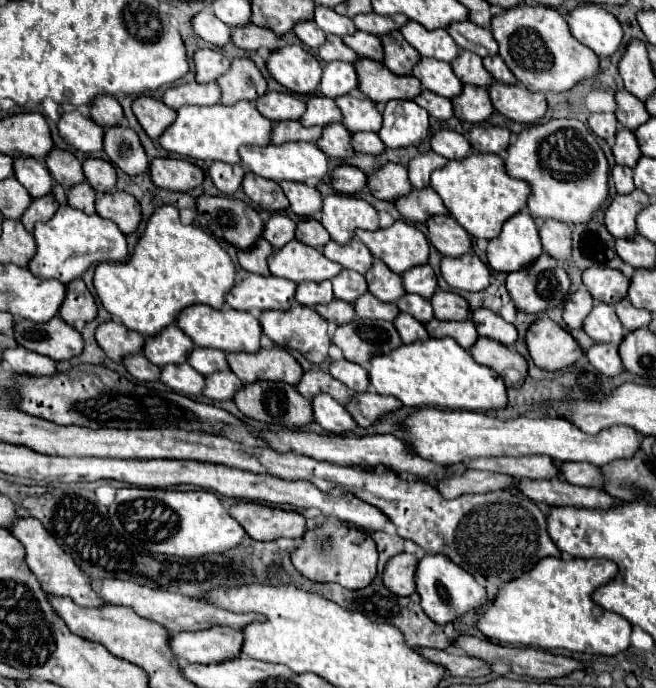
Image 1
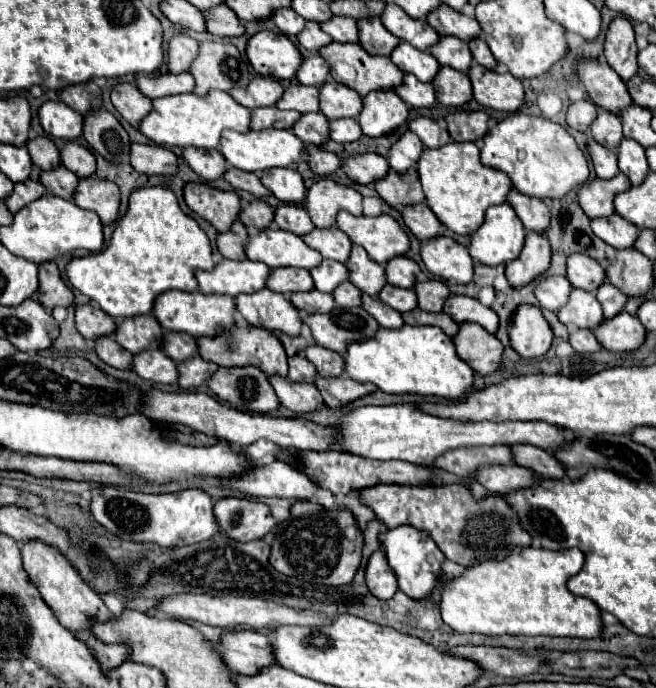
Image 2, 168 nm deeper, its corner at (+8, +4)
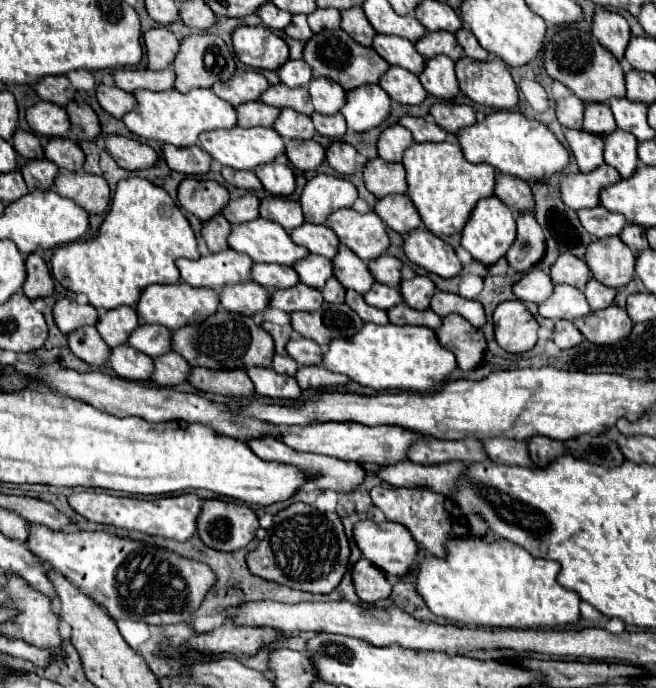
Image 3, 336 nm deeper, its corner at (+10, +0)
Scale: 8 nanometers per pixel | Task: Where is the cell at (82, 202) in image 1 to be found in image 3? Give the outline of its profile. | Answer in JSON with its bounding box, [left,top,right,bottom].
[21,160,59,190]

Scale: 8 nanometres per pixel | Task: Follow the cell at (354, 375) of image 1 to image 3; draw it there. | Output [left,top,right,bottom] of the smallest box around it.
[287,338,323,366]

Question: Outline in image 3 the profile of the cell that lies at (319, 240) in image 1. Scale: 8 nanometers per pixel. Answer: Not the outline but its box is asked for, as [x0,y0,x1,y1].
[259,198,305,232]

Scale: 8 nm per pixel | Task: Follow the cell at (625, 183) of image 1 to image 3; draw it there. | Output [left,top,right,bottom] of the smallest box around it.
[565,130,603,172]

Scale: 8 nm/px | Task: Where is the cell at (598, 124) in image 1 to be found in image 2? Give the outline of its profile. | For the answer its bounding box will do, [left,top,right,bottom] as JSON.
[565,100,597,132]

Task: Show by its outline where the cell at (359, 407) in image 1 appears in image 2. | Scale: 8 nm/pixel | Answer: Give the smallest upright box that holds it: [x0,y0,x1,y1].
[313,374,375,408]

